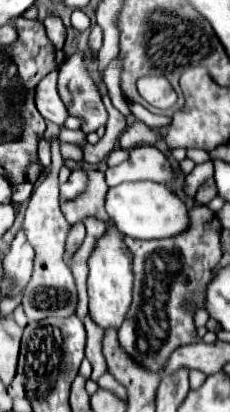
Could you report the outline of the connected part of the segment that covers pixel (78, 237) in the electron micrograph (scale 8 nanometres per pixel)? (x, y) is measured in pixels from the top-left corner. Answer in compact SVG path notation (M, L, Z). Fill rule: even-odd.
M78 222L78 224L74 224L74 226L70 228L68 238L66 238L66 252L68 252L70 256L74 256L74 252L82 246L84 236L86 236L86 230L84 230L84 224L82 224L82 222Z

